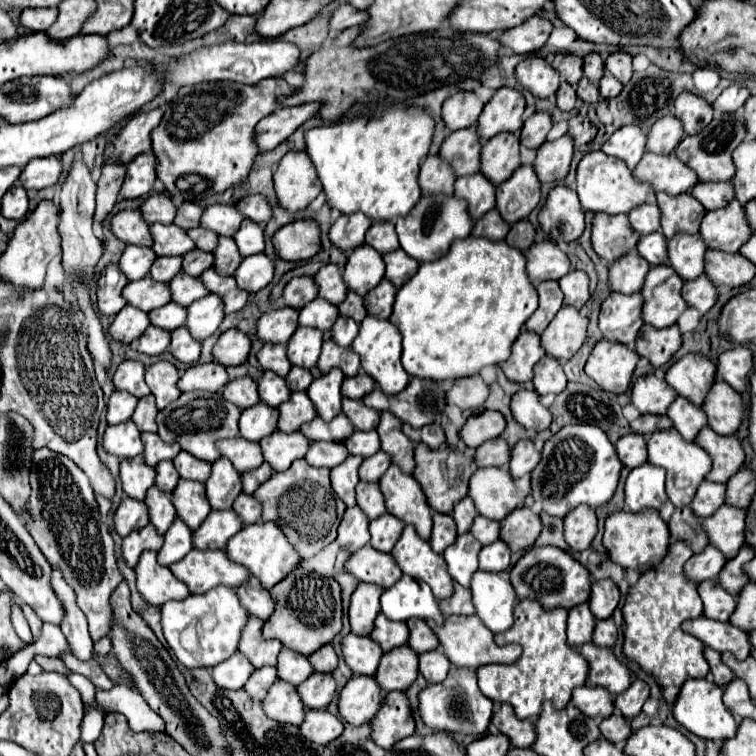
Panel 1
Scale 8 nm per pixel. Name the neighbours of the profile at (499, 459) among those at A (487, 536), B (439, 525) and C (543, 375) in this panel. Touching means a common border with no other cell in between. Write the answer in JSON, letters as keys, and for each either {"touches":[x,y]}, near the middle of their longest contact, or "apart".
{"A":"apart","B":"apart","C":"apart"}

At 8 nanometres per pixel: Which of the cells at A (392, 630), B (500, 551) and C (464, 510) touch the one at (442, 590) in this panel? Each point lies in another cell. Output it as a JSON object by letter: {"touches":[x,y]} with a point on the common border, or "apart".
{"A":"apart","B":"apart","C":"apart"}

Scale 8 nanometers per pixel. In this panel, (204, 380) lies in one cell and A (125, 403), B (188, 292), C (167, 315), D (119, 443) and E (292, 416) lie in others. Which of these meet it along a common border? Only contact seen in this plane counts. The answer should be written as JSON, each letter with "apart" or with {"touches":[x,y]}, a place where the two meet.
{"A":"apart","B":"apart","C":"apart","D":"apart","E":"apart"}

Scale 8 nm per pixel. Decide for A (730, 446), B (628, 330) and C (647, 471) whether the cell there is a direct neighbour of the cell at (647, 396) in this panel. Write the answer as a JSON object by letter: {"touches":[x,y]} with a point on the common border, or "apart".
{"A":"apart","B":"apart","C":"apart"}

